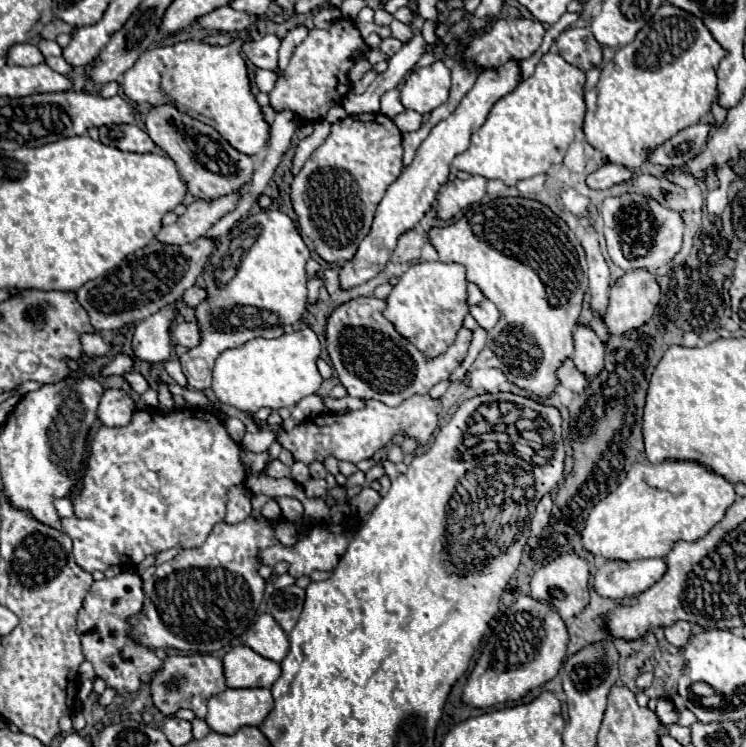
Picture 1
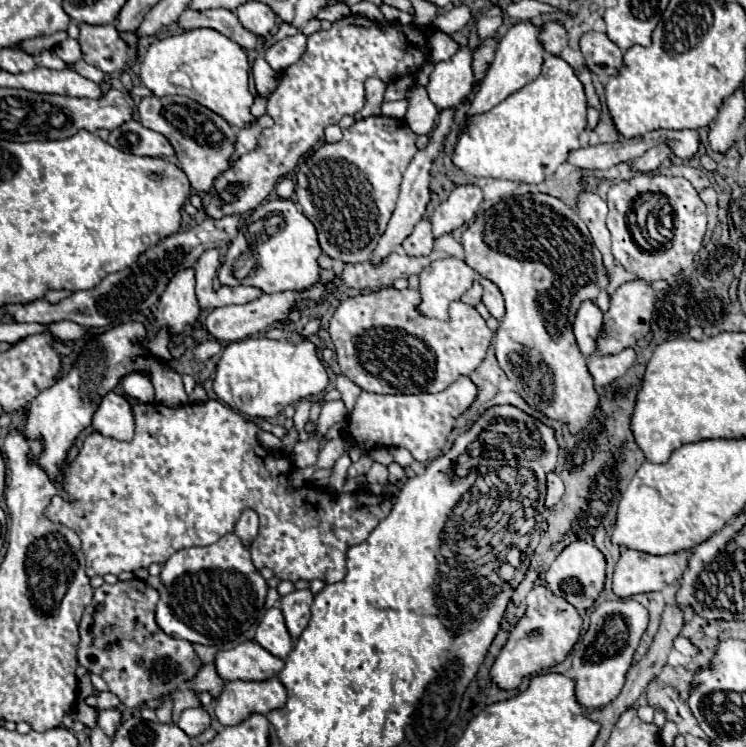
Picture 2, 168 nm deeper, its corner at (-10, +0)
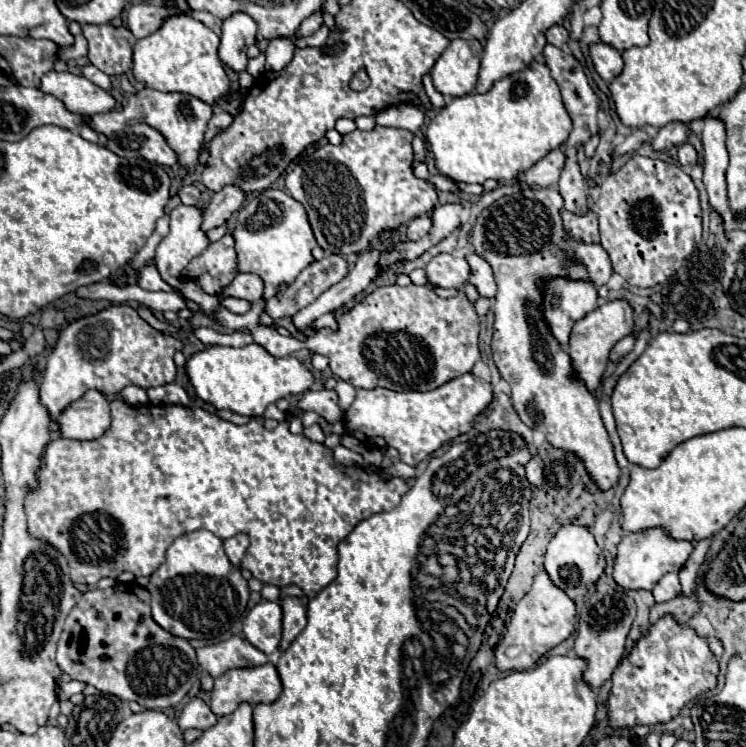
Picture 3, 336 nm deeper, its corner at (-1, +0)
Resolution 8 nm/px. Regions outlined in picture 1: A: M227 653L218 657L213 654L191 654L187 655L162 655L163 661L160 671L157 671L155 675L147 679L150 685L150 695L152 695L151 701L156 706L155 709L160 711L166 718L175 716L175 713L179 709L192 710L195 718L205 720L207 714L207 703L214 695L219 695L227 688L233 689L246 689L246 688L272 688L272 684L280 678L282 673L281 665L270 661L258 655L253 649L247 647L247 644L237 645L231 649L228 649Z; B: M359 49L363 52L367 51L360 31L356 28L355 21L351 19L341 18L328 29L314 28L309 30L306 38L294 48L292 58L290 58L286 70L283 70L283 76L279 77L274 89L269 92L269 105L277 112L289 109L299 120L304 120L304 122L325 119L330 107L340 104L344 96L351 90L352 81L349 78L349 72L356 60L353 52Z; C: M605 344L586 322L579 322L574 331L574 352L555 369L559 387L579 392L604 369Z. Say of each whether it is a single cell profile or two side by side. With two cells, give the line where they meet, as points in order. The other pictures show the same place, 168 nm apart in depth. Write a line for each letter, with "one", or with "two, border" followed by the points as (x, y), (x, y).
A: two, border (222, 657), (223, 675), (227, 687)
B: one
C: two, border (571, 358), (575, 367), (590, 380)

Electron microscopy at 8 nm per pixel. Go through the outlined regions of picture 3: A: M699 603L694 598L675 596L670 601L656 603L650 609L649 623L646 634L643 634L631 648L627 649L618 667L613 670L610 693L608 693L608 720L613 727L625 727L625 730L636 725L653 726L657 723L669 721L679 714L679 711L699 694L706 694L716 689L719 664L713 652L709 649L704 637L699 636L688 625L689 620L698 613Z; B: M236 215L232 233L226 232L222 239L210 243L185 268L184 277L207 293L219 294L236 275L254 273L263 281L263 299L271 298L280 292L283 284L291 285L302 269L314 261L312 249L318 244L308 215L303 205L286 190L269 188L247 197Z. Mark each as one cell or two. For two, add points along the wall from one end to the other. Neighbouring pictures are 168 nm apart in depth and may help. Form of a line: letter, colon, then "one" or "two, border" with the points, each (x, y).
A: two, border (651, 625), (662, 616), (669, 615), (679, 624), (686, 626)
B: two, border (230, 233), (236, 255), (235, 270), (238, 273)

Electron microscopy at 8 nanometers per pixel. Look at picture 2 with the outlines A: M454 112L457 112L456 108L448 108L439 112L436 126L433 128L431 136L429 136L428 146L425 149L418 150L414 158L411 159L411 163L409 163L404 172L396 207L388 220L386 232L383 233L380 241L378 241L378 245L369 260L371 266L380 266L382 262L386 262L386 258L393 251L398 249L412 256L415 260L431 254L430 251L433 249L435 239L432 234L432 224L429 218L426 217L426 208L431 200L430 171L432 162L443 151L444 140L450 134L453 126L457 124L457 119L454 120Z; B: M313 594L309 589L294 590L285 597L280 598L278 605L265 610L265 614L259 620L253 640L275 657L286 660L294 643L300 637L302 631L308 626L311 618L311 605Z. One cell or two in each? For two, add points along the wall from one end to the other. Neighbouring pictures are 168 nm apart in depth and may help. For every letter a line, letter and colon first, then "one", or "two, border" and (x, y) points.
A: two, border (425, 217), (413, 227), (401, 242), (400, 248)
B: two, border (278, 605), (288, 634), (294, 642)

